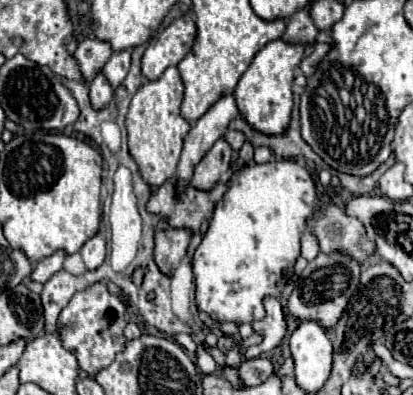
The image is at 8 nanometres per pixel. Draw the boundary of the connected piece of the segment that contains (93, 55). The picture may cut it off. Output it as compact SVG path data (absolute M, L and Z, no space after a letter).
M100 38L82 40L74 52L74 58L78 60L78 66L80 66L86 82L90 82L94 78L94 74L102 70L102 66L108 62L110 56L112 56L110 44L102 42Z

